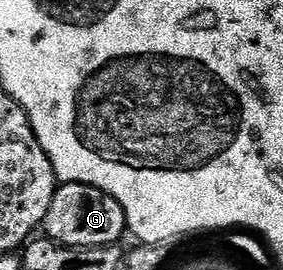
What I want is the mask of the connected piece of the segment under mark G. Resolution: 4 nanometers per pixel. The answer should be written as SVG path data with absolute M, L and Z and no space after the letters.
M62 183L51 198L43 232L48 239L54 240L62 248L79 246L107 246L118 243L126 235L125 211L111 194L90 184Z

